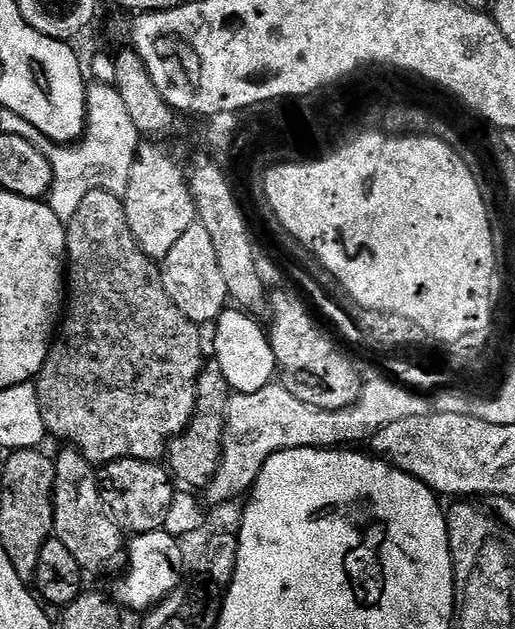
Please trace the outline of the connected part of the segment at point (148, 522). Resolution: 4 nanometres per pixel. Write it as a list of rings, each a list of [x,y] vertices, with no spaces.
[[[123,458],[107,463],[106,476],[100,478],[100,491],[112,519],[128,536],[149,534],[163,529],[176,488],[169,471],[159,463]]]

